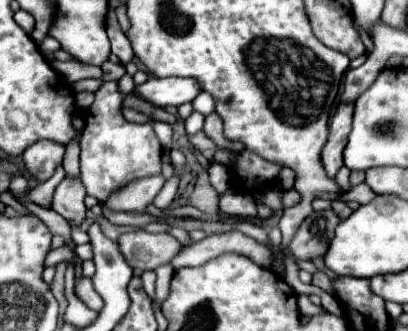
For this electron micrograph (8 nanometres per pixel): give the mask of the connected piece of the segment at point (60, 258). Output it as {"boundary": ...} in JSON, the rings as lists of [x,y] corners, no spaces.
{"boundary":[[[61,246],[61,248],[57,248],[57,250],[51,250],[49,254],[47,254],[47,258],[45,258],[45,268],[47,266],[55,266],[55,264],[59,264],[59,262],[65,262],[65,260],[71,260],[73,262],[73,250],[69,250],[67,246]]]}

